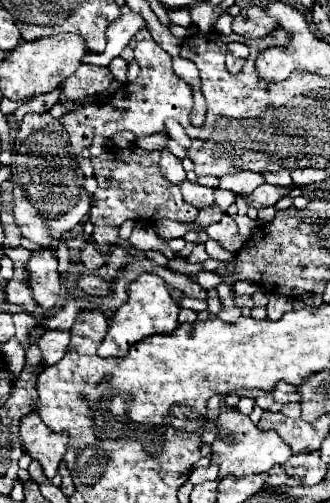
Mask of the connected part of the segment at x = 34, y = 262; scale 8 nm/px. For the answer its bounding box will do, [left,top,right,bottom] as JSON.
[26,248,60,308]

